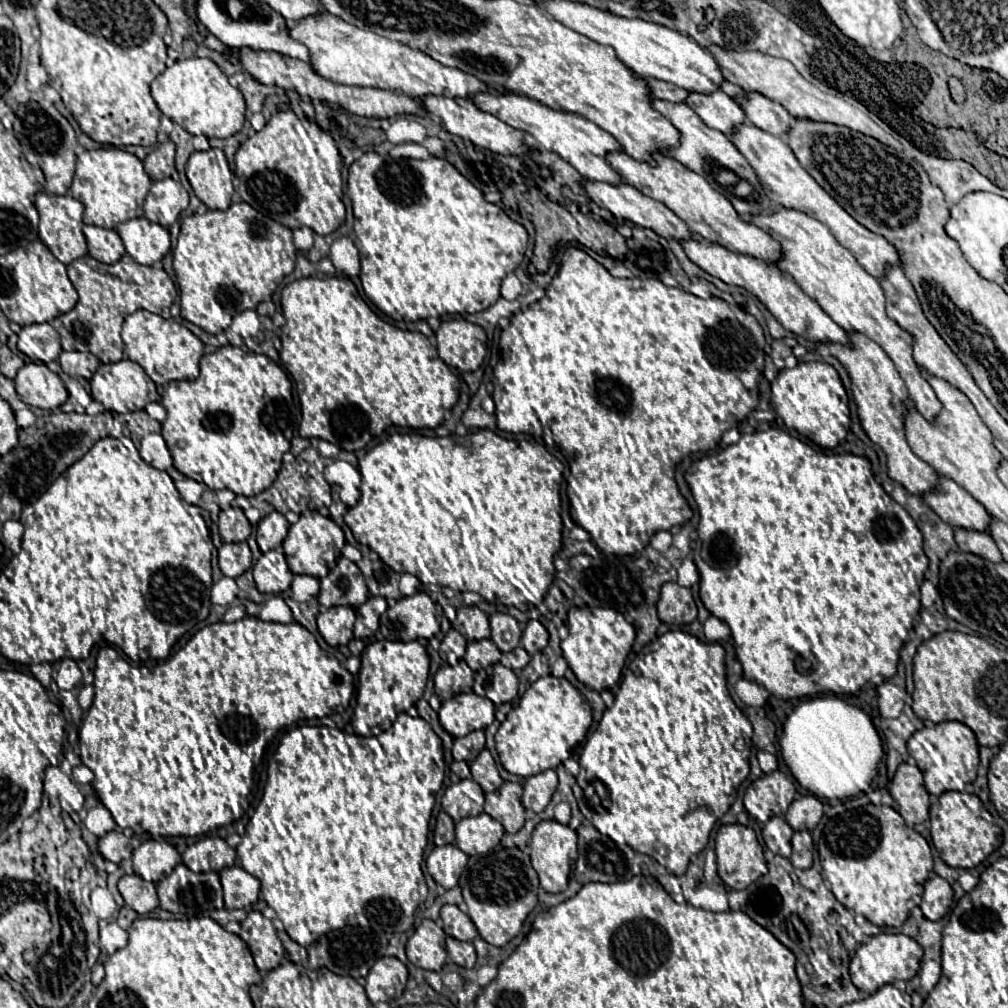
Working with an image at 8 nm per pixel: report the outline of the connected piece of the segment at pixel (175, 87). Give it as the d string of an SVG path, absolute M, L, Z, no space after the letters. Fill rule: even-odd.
M189 58L189 60L175 62L151 82L151 94L165 116L169 116L173 122L177 122L181 128L185 128L189 134L195 134L195 136L205 134L207 138L213 138L213 136L229 138L235 132L239 132L245 122L245 100L241 98L241 92L229 84L227 76L209 58Z

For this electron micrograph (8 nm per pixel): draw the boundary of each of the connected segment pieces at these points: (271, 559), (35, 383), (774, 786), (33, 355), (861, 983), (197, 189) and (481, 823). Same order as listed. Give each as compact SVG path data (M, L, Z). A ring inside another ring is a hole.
M269 550L255 562L253 578L259 592L281 594L291 586L293 572L281 550Z
M25 364L15 376L15 388L25 404L37 408L55 410L69 398L61 378L45 364Z
M775 770L771 774L765 774L763 778L757 778L747 790L745 790L745 810L753 820L767 822L771 816L785 816L785 810L795 798L795 784L789 780L787 774L781 770Z
M29 324L23 326L19 332L17 348L27 354L33 362L51 362L57 360L61 354L59 334L51 324Z
M877 934L871 936L869 942L861 944L855 952L855 956L851 958L851 966L849 966L849 974L851 974L851 982L867 992L873 994L875 990L879 990L885 984L891 984L895 980L911 980L917 972L919 972L919 964L923 958L923 950L921 946L905 936L905 934Z
M211 148L207 152L193 152L187 160L187 178L191 182L195 196L203 204L207 204L211 210L227 210L229 208L231 192L233 192L233 172L227 166L223 150Z
M483 812L479 816L463 818L455 826L455 844L469 856L487 854L491 848L499 844L503 834L505 834L503 826Z

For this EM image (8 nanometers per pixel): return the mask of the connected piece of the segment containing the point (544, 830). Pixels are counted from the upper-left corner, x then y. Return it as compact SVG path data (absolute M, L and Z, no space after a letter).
M543 820L533 830L529 856L531 856L531 864L533 864L535 872L539 874L541 886L551 894L563 892L567 888L569 874L573 870L571 858L577 858L577 832L565 824L559 824L557 820Z

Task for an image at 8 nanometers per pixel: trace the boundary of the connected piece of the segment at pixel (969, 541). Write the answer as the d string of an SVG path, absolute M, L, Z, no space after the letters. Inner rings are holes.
M955 528L955 542L957 542L959 550L971 552L971 554L981 554L983 558L989 558L991 562L1001 562L1001 552L997 550L997 544L985 532Z

